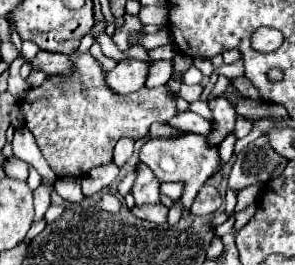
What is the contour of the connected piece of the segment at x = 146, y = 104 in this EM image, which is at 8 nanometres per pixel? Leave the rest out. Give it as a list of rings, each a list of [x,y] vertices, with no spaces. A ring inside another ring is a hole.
[[[77,52],[71,54],[71,60],[75,62],[75,74],[71,78],[65,76],[49,76],[43,86],[31,90],[35,92],[35,98],[23,98],[21,110],[25,114],[25,126],[33,132],[37,146],[41,154],[45,156],[47,164],[59,178],[81,178],[91,168],[97,168],[101,164],[109,164],[113,158],[113,148],[121,136],[129,136],[133,140],[143,138],[151,124],[155,122],[167,122],[175,112],[175,96],[167,90],[167,86],[159,88],[143,88],[131,96],[119,96],[111,90],[107,90],[105,84],[105,72],[103,68],[91,58],[91,54],[79,56]]]

